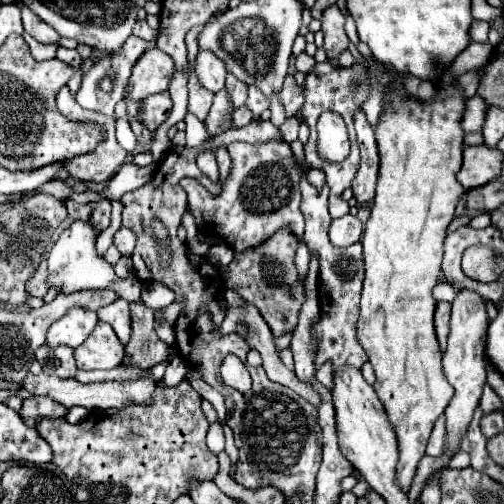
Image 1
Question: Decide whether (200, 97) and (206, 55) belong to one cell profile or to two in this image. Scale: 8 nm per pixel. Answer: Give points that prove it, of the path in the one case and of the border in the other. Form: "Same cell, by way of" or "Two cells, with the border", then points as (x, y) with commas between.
Two cells, with the border (195, 73), (196, 78), (198, 78), (198, 82), (201, 84), (201, 86), (209, 90), (209, 92), (213, 92), (213, 94), (215, 94)

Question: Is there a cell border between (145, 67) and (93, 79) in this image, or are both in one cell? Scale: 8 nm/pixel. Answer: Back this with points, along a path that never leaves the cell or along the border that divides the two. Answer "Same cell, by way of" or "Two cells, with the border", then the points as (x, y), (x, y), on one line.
Two cells, with the border (123, 100), (123, 95), (129, 83), (129, 79), (132, 75), (132, 70), (134, 69), (135, 63), (140, 59), (140, 56), (148, 48), (151, 48)

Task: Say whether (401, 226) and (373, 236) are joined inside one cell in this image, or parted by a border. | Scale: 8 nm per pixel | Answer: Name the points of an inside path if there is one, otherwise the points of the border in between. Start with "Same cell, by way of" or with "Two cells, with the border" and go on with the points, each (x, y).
Same cell, by way of (384, 224)

